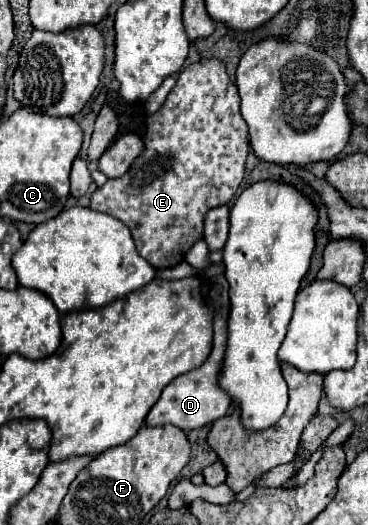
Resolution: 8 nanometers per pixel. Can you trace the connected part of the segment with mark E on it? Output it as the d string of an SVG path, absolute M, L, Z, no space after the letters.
M208 58L186 66L166 102L146 118L146 132L142 140L144 150L132 162L130 170L98 188L92 196L90 208L124 222L132 232L138 254L154 268L162 270L184 260L184 254L192 248L192 244L202 238L202 222L206 212L230 202L244 180L246 158L250 152L248 126L240 114L236 84L226 74L224 62L218 58Z

